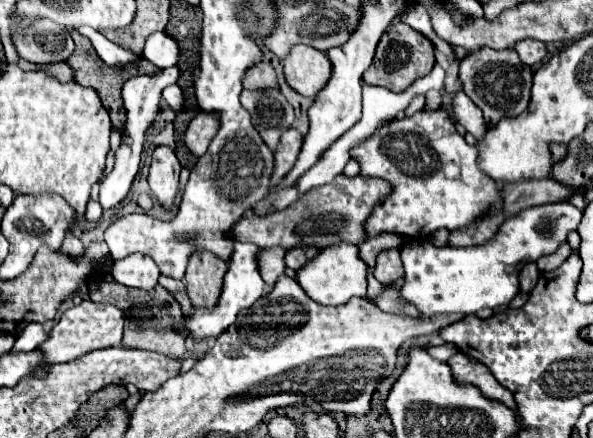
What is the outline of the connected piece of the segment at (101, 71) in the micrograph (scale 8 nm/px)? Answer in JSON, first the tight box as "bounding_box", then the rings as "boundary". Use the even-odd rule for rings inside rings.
{"bounding_box":[67,30,159,134],"boundary":[[[73,30],[71,36],[73,36],[75,44],[77,44],[77,50],[69,56],[67,62],[69,62],[71,68],[75,70],[75,82],[81,84],[81,86],[93,88],[93,90],[99,94],[103,106],[109,110],[113,128],[123,134],[123,132],[125,132],[125,120],[127,120],[127,112],[125,112],[125,108],[123,108],[123,98],[121,98],[121,88],[123,88],[123,84],[125,84],[127,78],[131,78],[131,76],[143,76],[143,74],[149,74],[149,76],[151,76],[151,74],[157,74],[159,68],[155,68],[155,66],[149,66],[149,68],[147,68],[147,60],[145,60],[145,58],[137,58],[135,64],[127,64],[127,66],[119,66],[119,68],[117,68],[117,66],[107,66],[107,64],[105,64],[101,58],[97,58],[97,56],[95,56],[95,58],[85,56],[87,38],[83,38],[77,30]]]}

